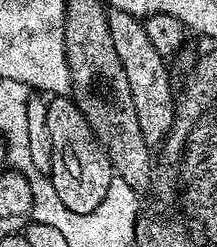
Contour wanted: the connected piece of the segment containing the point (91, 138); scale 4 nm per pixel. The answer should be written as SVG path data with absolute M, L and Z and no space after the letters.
M59 95L48 101L47 130L53 134L51 177L60 201L75 214L87 214L103 202L115 173L107 152L93 132L90 117L71 101L69 96Z

